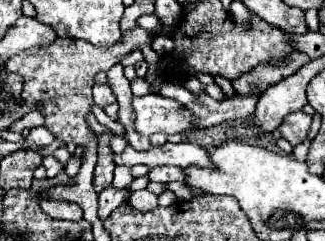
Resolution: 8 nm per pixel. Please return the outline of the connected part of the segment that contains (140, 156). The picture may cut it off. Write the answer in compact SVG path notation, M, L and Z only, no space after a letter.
M165 143L161 147L151 147L149 151L135 151L127 147L121 155L115 155L117 165L175 165L181 169L187 167L207 167L213 169L213 163L209 161L209 151L205 147L199 147L195 143Z

